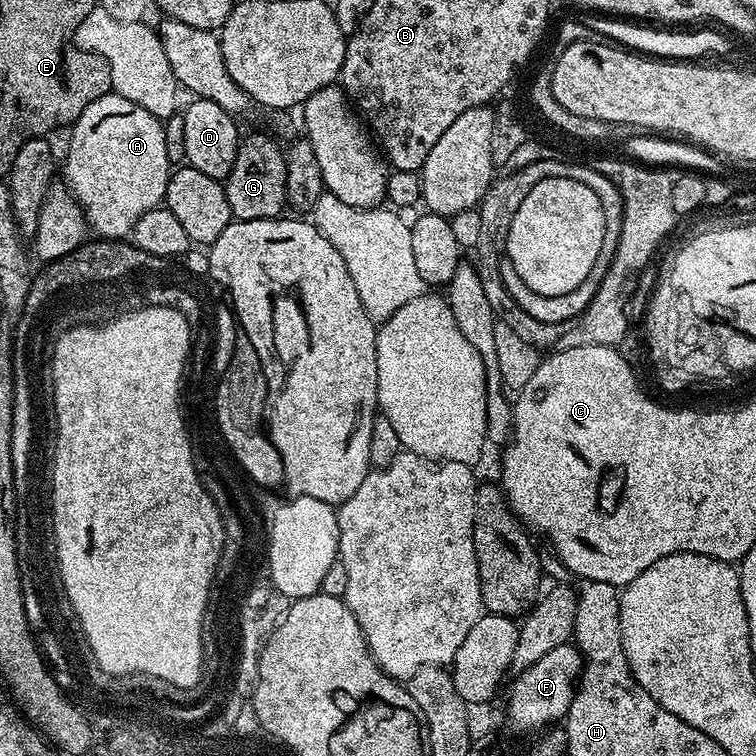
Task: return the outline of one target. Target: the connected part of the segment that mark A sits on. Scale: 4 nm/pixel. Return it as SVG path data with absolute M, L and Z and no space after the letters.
M109 94L90 102L90 106L86 106L75 124L71 125L70 132L72 137L68 140L68 157L62 160L63 183L84 212L87 227L91 231L93 228L96 231L93 233L100 238L123 240L131 237L140 216L164 204L170 161L166 154L161 117L152 116L150 110L142 110L142 106L130 102L130 98Z

